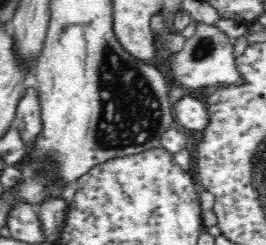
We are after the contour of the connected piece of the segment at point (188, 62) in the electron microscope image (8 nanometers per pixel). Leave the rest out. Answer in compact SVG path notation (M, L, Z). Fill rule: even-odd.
M197 23L194 35L185 40L184 48L171 56L172 63L170 64L170 68L172 68L174 79L180 86L186 86L195 89L197 93L201 93L206 88L212 88L214 85L218 84L230 85L236 83L241 78L237 70L237 57L234 54L235 46L231 38L229 38L225 32L219 30L215 25Z

